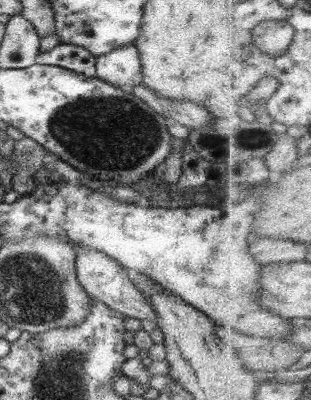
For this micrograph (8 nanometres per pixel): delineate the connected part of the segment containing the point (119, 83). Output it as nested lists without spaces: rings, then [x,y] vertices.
[[[126,45],[105,55],[96,56],[94,69],[96,78],[102,78],[106,83],[125,92],[143,80],[139,52],[134,45]]]

